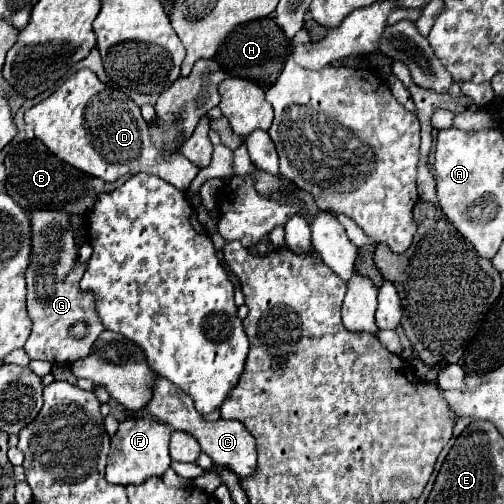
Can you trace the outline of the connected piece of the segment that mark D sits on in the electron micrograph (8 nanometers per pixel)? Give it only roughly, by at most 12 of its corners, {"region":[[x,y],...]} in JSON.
{"region":[[91,70],[25,112],[57,158],[105,182],[145,172],[187,190],[137,104]]}

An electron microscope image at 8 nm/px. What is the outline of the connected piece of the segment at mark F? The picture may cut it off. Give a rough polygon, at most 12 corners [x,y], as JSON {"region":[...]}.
{"region":[[127,418],[111,438],[105,478],[143,484],[171,466],[171,428]]}

